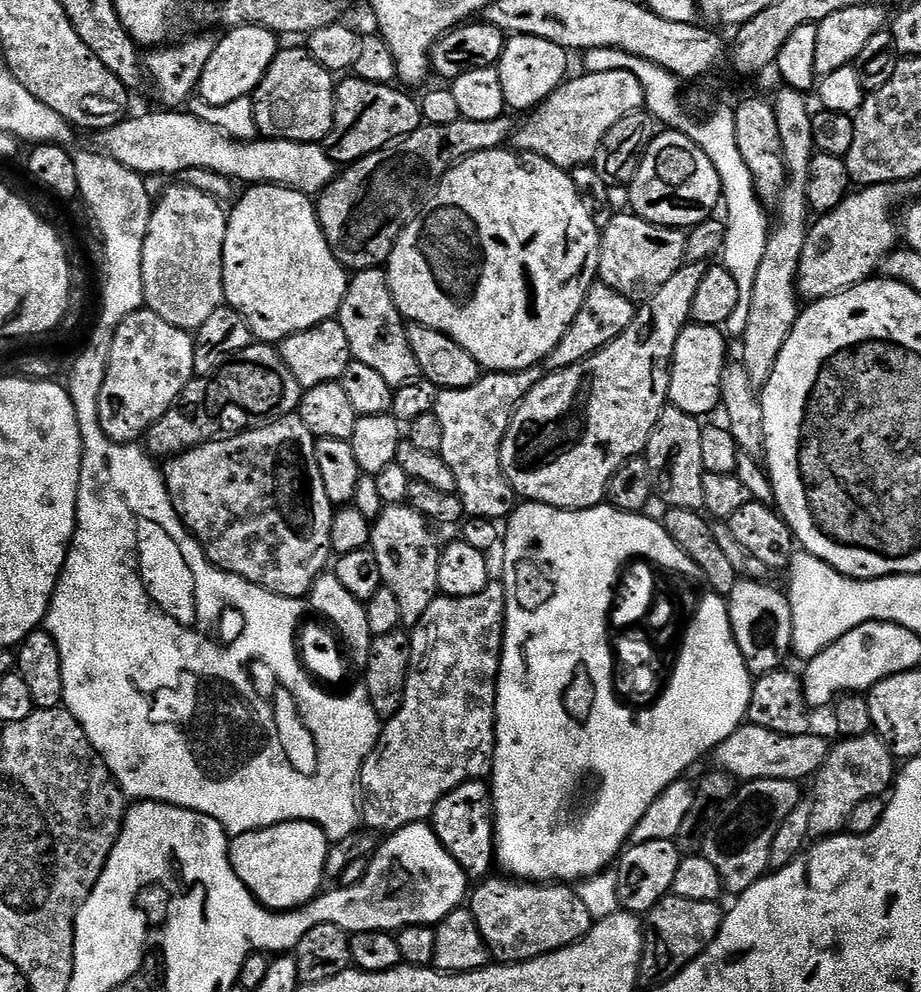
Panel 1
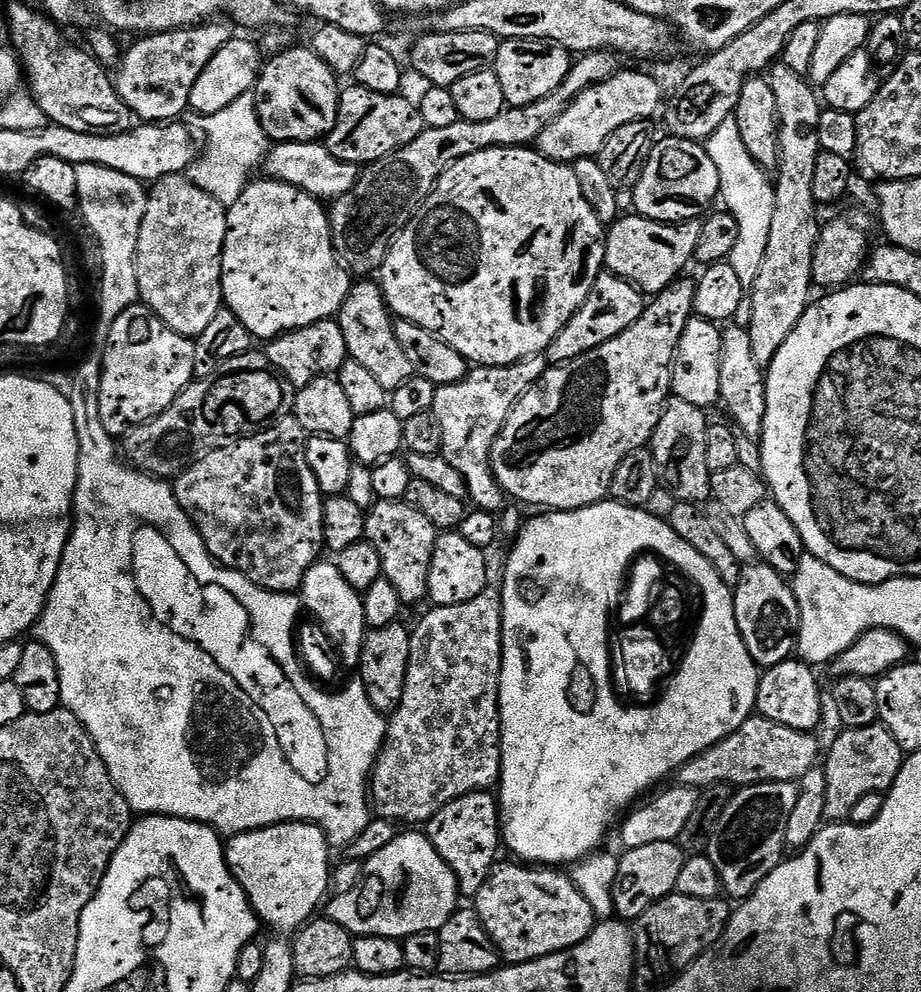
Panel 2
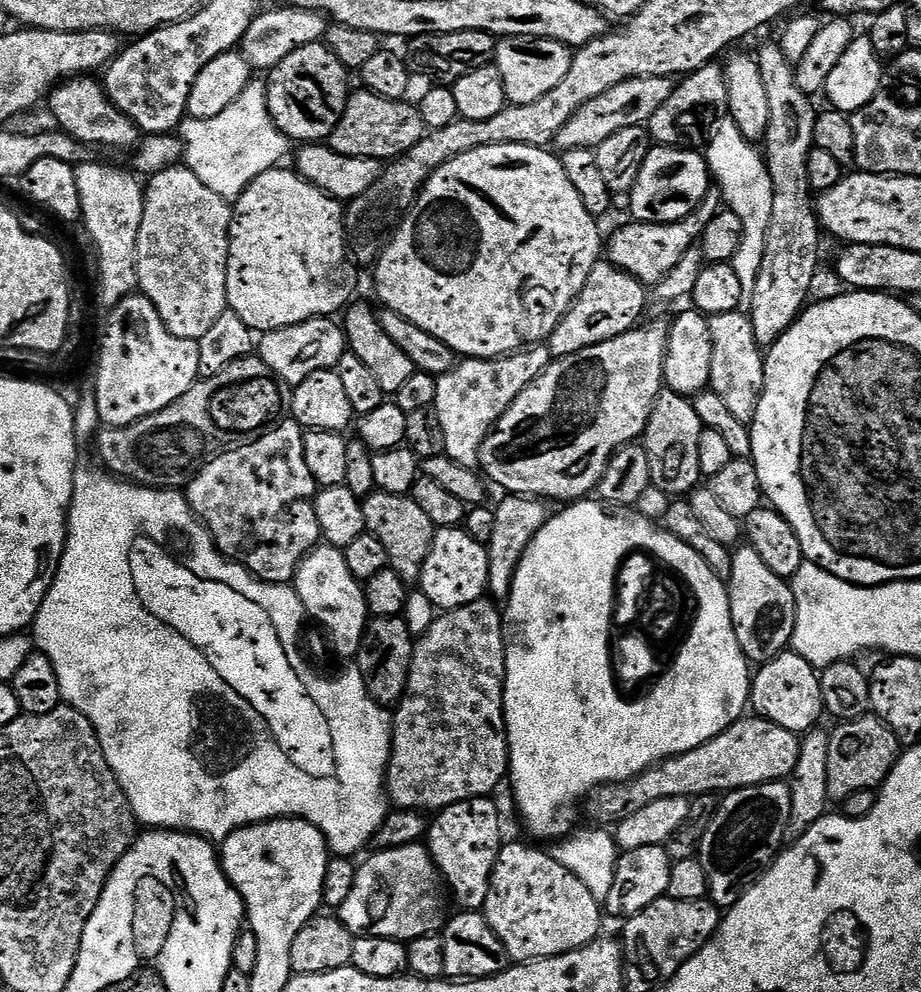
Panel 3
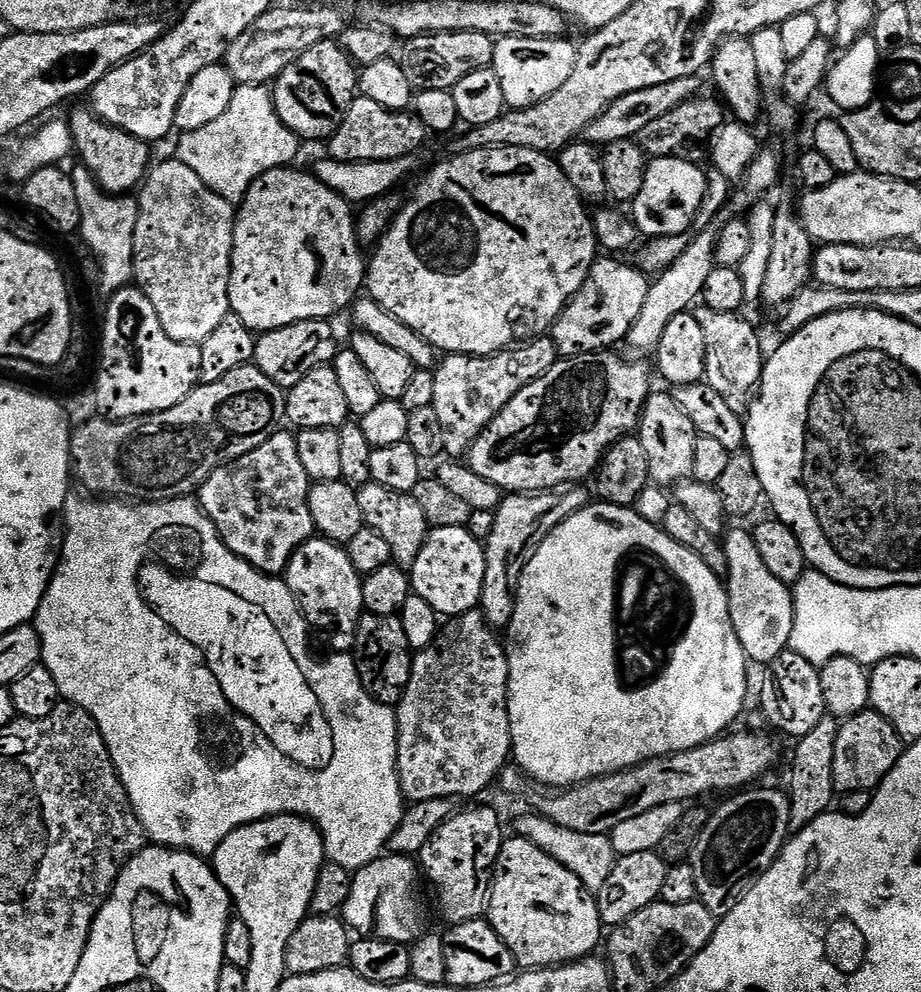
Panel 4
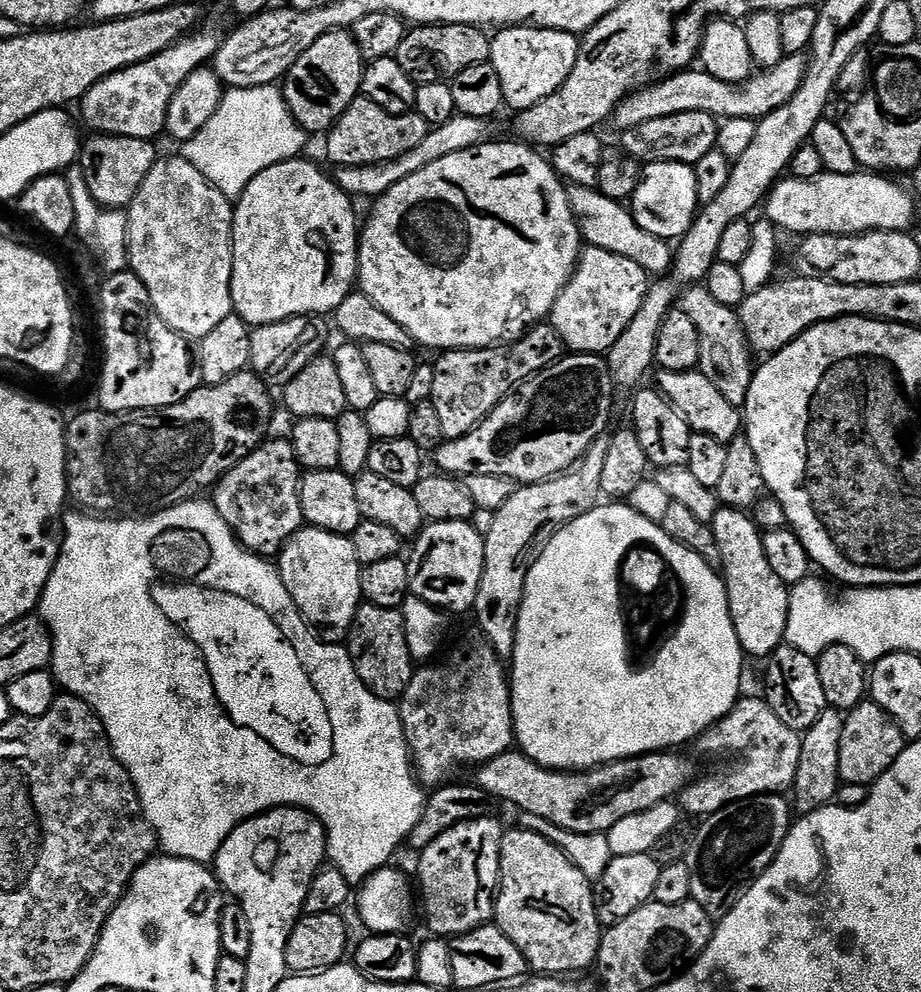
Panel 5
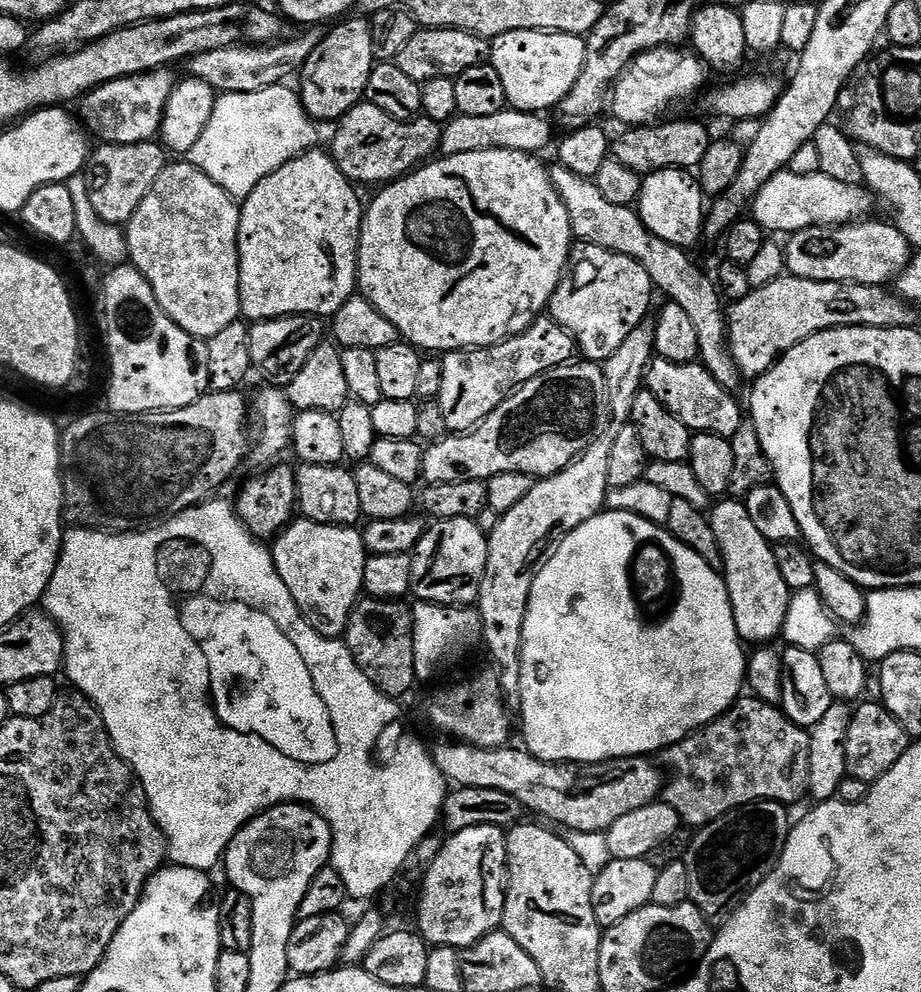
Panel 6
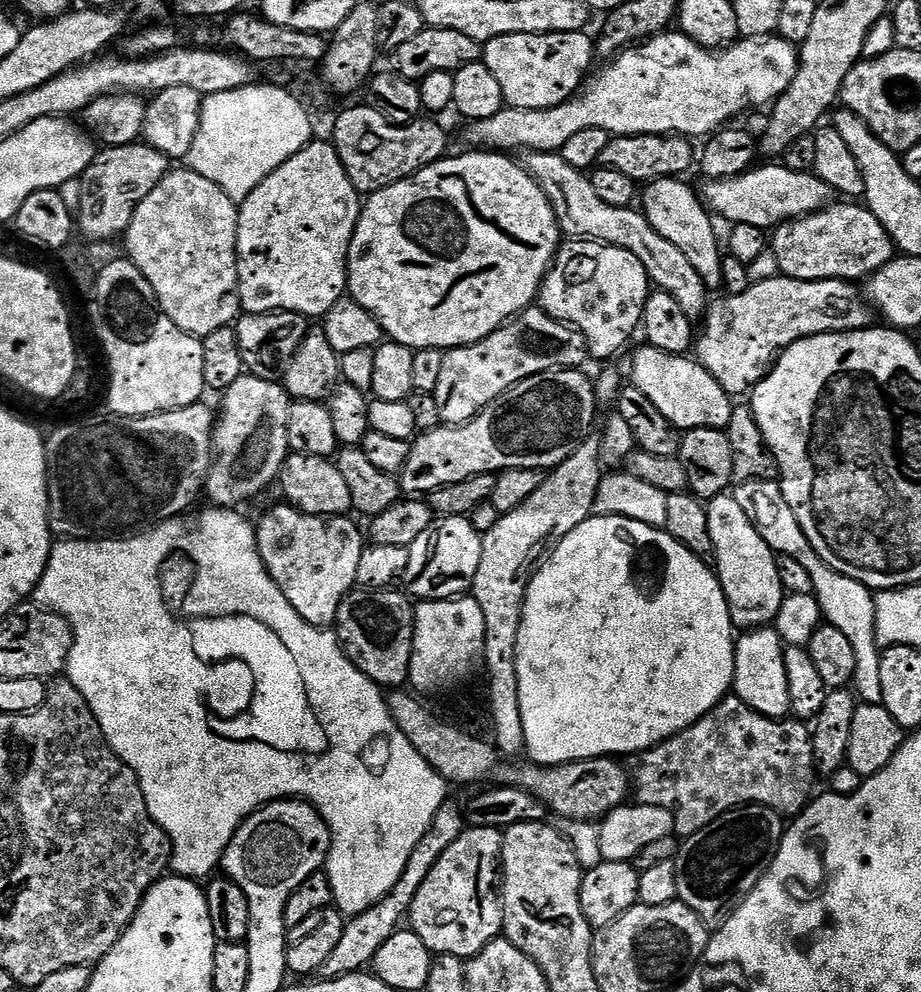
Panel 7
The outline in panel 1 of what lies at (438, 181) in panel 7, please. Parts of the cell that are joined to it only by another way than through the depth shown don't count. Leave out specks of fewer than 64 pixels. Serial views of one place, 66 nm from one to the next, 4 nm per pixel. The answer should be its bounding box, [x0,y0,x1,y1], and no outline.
[386,148,601,372]

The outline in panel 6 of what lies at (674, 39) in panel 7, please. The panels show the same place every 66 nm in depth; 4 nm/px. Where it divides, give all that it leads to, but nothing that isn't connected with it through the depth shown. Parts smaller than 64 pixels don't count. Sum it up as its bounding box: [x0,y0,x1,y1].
[438,46,706,157]

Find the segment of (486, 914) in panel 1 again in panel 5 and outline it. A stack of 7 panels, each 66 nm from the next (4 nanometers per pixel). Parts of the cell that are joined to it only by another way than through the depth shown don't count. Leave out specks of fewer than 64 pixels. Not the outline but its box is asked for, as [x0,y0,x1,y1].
[494,826,602,976]

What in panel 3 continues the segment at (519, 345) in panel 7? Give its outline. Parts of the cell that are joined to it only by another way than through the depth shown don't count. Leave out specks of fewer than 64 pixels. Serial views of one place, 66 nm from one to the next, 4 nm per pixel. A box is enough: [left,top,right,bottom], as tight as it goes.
[434,343,554,468]

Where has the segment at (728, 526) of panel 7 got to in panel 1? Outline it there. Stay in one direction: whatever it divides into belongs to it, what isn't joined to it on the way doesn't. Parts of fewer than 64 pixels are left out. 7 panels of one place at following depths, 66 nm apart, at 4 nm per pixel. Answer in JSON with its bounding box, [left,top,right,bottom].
[726,579,792,677]

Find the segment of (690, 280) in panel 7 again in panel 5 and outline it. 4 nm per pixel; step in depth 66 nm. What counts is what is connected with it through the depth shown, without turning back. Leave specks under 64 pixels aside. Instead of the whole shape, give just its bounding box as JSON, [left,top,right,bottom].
[570,187,754,409]

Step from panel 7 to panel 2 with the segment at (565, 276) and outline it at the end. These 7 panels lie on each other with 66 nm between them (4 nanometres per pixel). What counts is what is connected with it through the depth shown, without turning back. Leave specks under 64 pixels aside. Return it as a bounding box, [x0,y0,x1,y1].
[546,271,646,365]

